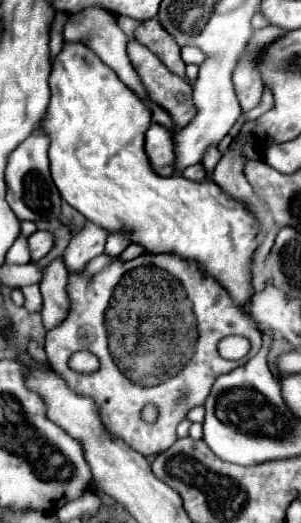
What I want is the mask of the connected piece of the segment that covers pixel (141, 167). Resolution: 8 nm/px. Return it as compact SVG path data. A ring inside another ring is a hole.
M79 42L64 43L59 57L55 57L55 61L51 63L51 77L49 77L49 87L51 87L51 103L49 103L49 109L47 113L43 115L41 119L41 125L39 129L43 129L49 139L51 139L51 145L49 145L49 161L51 161L51 177L61 193L61 197L71 205L75 207L85 219L101 225L103 229L107 231L119 231L119 229L125 229L125 231L131 231L131 243L139 243L145 247L147 253L179 253L179 255L185 255L187 259L193 259L201 265L201 269L205 273L209 273L211 277L215 277L227 291L229 295L237 293L237 295L243 295L243 299L235 299L241 307L249 301L253 289L251 289L251 253L259 247L259 239L257 239L257 223L255 219L251 217L251 213L247 213L247 209L243 205L239 205L237 201L233 201L229 195L225 195L219 185L215 185L213 181L201 181L201 183L195 183L195 181L189 181L185 179L183 175L171 175L171 177L159 177L153 173L151 165L149 165L149 159L143 151L143 139L145 139L145 131L149 129L151 125L151 109L139 101L139 97L135 97L135 93L131 93L131 89L127 89L123 85L123 81L119 81L117 73L107 67L103 61L99 61L91 51L85 49L85 45Z

